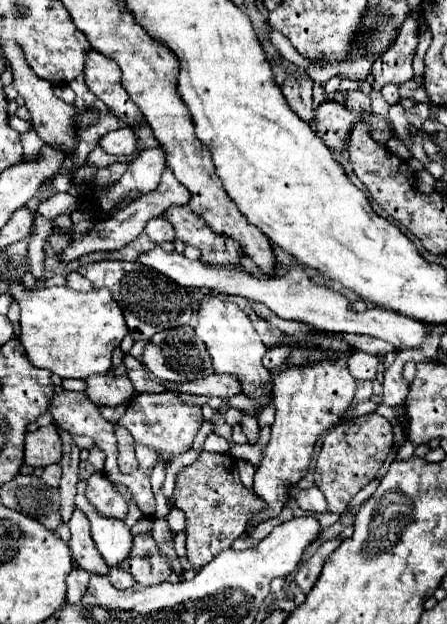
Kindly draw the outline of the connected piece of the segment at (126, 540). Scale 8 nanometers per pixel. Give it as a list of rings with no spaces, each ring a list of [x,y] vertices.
[[[76,495],[76,507],[82,509],[92,523],[92,539],[104,561],[114,567],[128,559],[132,549],[130,527],[122,519],[108,519],[98,515],[84,495]]]

